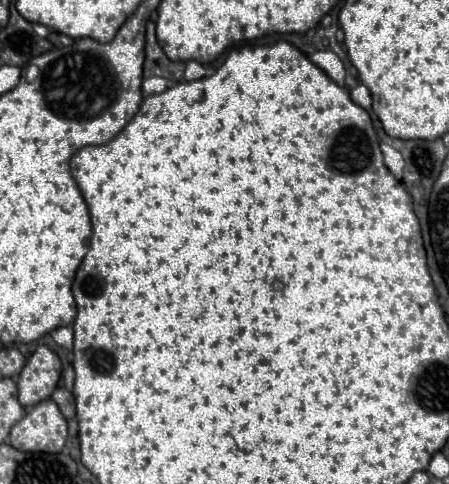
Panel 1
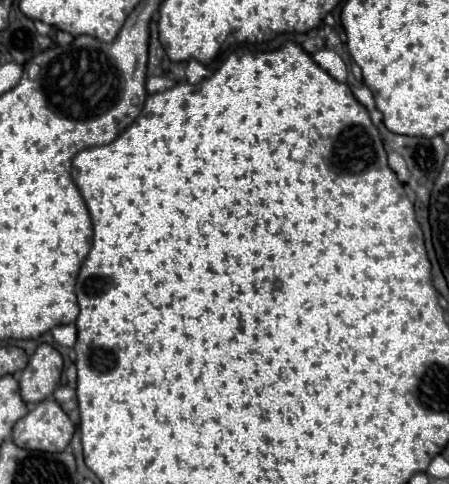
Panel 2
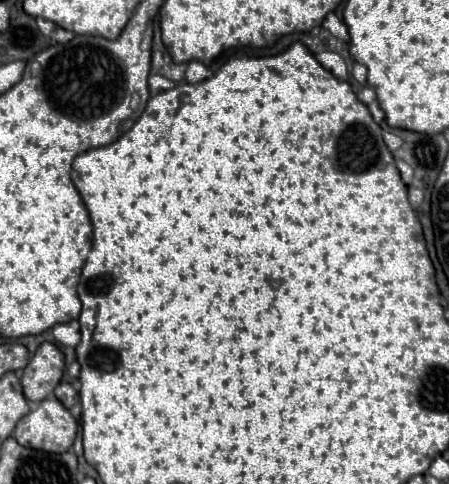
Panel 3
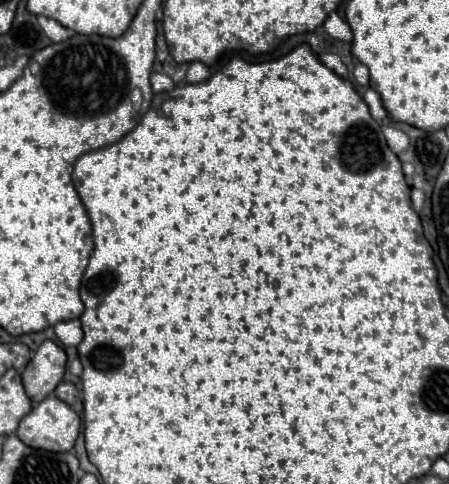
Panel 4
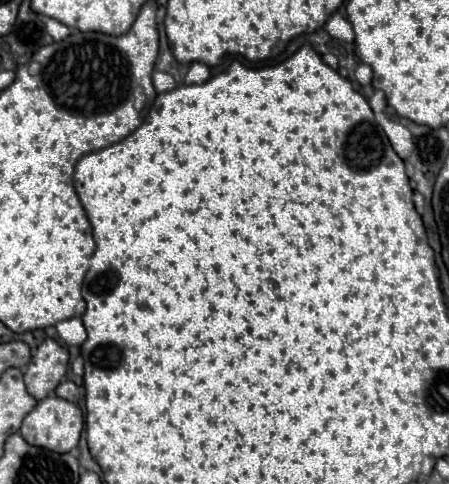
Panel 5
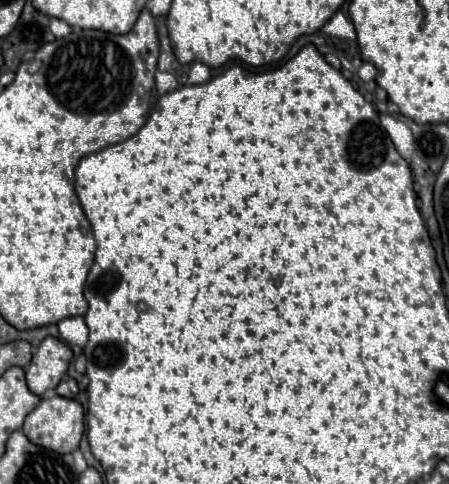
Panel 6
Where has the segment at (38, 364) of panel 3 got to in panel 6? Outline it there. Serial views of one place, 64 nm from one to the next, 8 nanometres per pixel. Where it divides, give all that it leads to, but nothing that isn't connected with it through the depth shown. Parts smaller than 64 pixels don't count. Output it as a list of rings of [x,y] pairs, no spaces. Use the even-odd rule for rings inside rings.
[[[48,336],[34,354],[26,370],[28,388],[42,396],[48,388],[56,388],[72,362],[72,350],[66,342]]]

